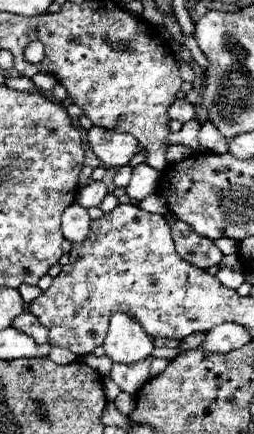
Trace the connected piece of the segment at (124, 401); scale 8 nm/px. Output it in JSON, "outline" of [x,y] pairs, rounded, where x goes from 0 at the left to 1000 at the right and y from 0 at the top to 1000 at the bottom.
{"outline":[[[469,906],[469,915],[453,919],[453,938],[469,942],[476,956],[508,956],[531,938],[531,915],[508,906]]]}

